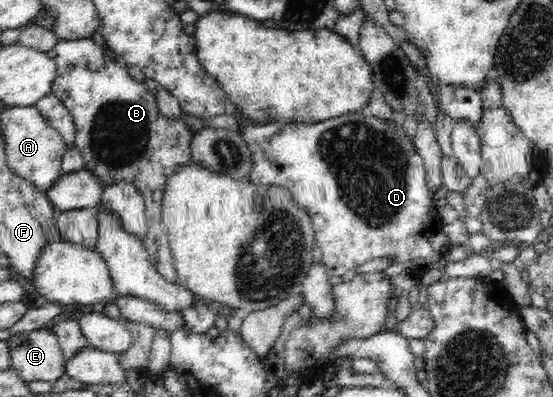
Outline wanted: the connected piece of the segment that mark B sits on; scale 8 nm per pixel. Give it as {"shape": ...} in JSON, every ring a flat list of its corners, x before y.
{"shape":[[91,38,59,41,50,52,45,54,57,65,57,75,51,92,62,101,73,116,76,125,74,144,84,156,84,169,98,177,104,186,110,186,120,181,135,184,145,203,147,232,143,245,147,256,162,277,176,283,177,275,173,257,161,217,163,188,166,186,166,181,180,166,192,161,190,145,194,133,190,131,182,119,173,119,162,115,157,106,156,93,148,90,141,76,130,72,121,61,106,56,104,50]]}

